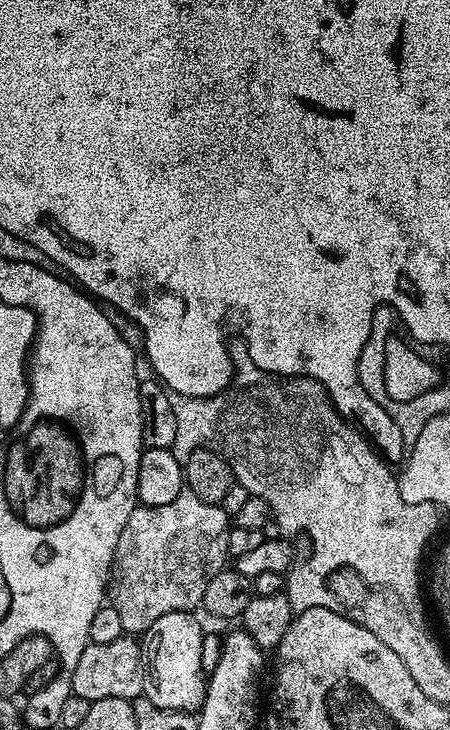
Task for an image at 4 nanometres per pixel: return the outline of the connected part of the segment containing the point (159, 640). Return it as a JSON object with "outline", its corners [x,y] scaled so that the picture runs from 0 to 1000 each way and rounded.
{"outline":[[[424,837],[360,841],[318,867],[320,953],[353,970],[433,977],[453,966],[458,925],[449,915],[449,888],[458,866],[427,844],[433,842]]]}

